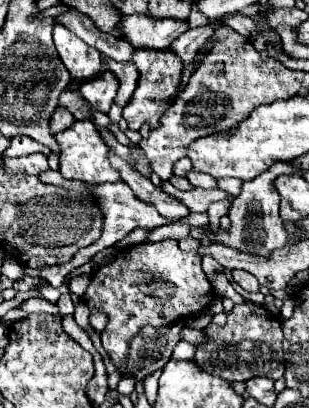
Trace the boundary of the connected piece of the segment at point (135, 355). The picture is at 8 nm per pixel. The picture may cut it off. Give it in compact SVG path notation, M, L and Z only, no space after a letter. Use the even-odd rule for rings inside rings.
M182 322L162 326L162 328L142 328L134 340L130 340L130 354L126 368L120 368L122 374L132 372L138 380L150 376L154 370L162 368L180 342L180 330L184 328Z

